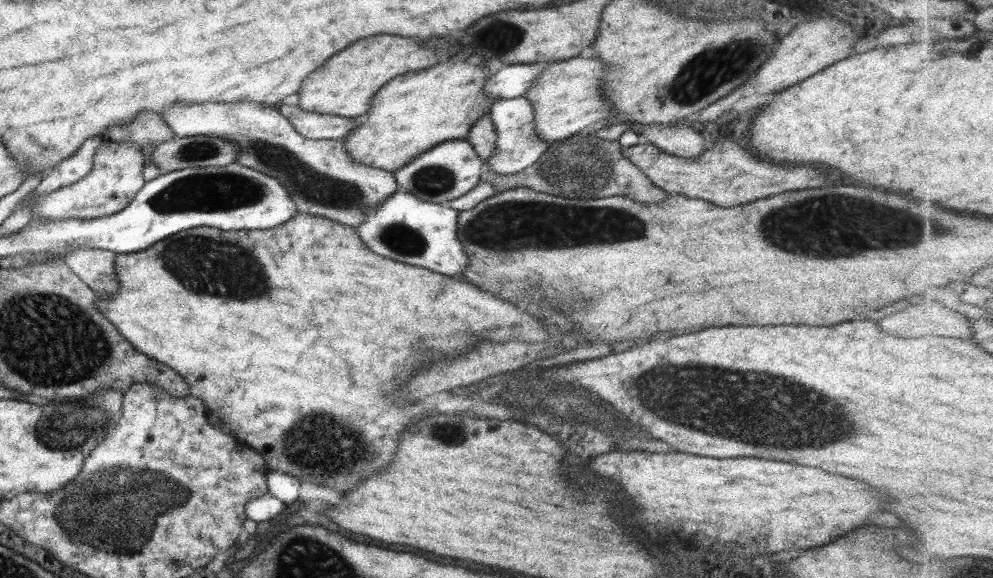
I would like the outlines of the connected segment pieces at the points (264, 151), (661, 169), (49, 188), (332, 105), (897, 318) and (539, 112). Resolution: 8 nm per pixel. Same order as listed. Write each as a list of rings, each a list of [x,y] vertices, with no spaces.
[[[257,102],[199,104],[199,106],[177,104],[166,108],[161,112],[161,116],[174,136],[181,138],[195,135],[214,136],[237,144],[240,151],[235,163],[276,178],[292,196],[298,212],[304,215],[322,216],[346,227],[356,228],[362,221],[365,211],[399,190],[392,171],[384,171],[354,161],[345,150],[343,140],[313,140],[301,136],[293,130],[287,119],[274,106],[257,104]]]
[[[641,141],[639,145],[622,147],[620,152],[633,163],[649,182],[666,193],[680,194],[693,199],[709,201],[721,208],[747,204],[780,192],[799,188],[815,188],[823,182],[823,174],[792,164],[766,163],[754,159],[735,142],[716,144],[695,158],[681,158],[667,154],[656,146]]]
[[[105,133],[85,140],[73,156],[62,160],[57,166],[45,173],[39,184],[34,188],[33,195],[47,194],[62,186],[69,186],[81,180],[93,166],[95,151],[107,144],[108,141],[108,136]]]
[[[367,36],[341,50],[341,54],[337,52],[307,76],[297,92],[298,107],[310,113],[360,119],[372,106],[374,94],[388,80],[436,64],[435,52],[425,48],[421,42],[401,36]]]
[[[938,300],[933,303],[926,301],[918,304],[919,306],[911,306],[903,312],[889,316],[889,318],[883,318],[879,322],[883,332],[887,332],[891,336],[901,336],[901,338],[913,338],[913,336],[951,336],[951,338],[965,338],[965,340],[969,336],[973,338],[974,330],[969,324],[970,320],[960,312],[947,308]]]
[[[577,56],[551,62],[547,68],[544,68],[541,75],[532,80],[532,85],[524,94],[534,110],[536,135],[541,140],[552,143],[580,132],[585,133],[591,124],[614,116],[614,110],[609,106],[600,89],[605,71],[606,66],[603,61],[593,56],[589,58]]]

